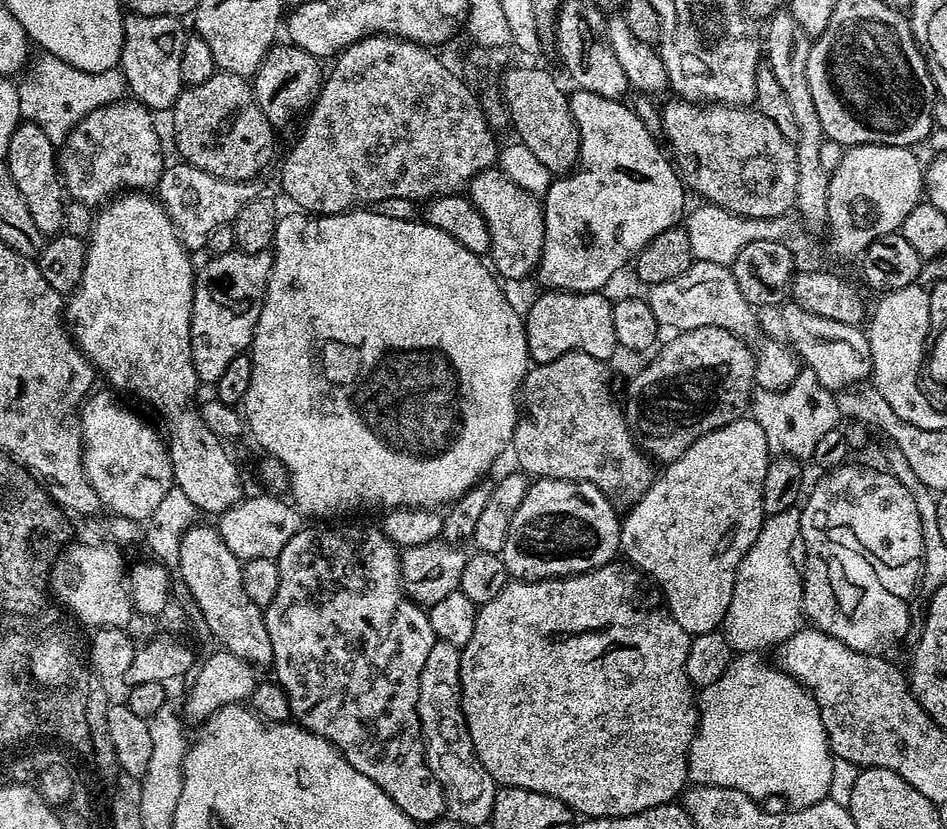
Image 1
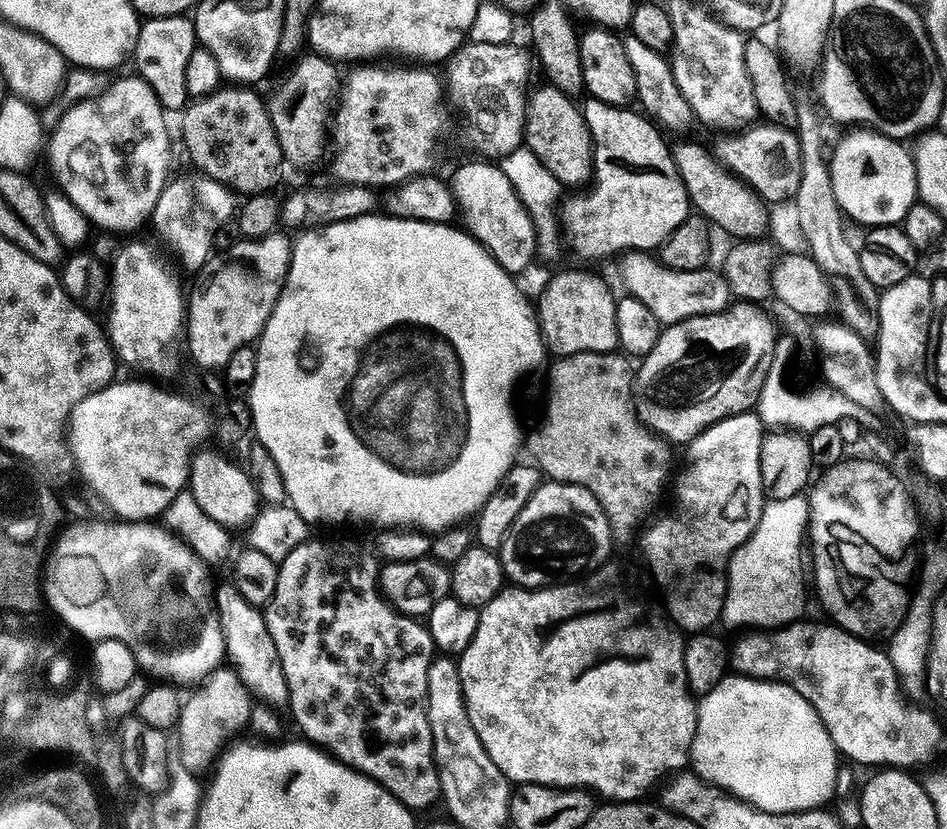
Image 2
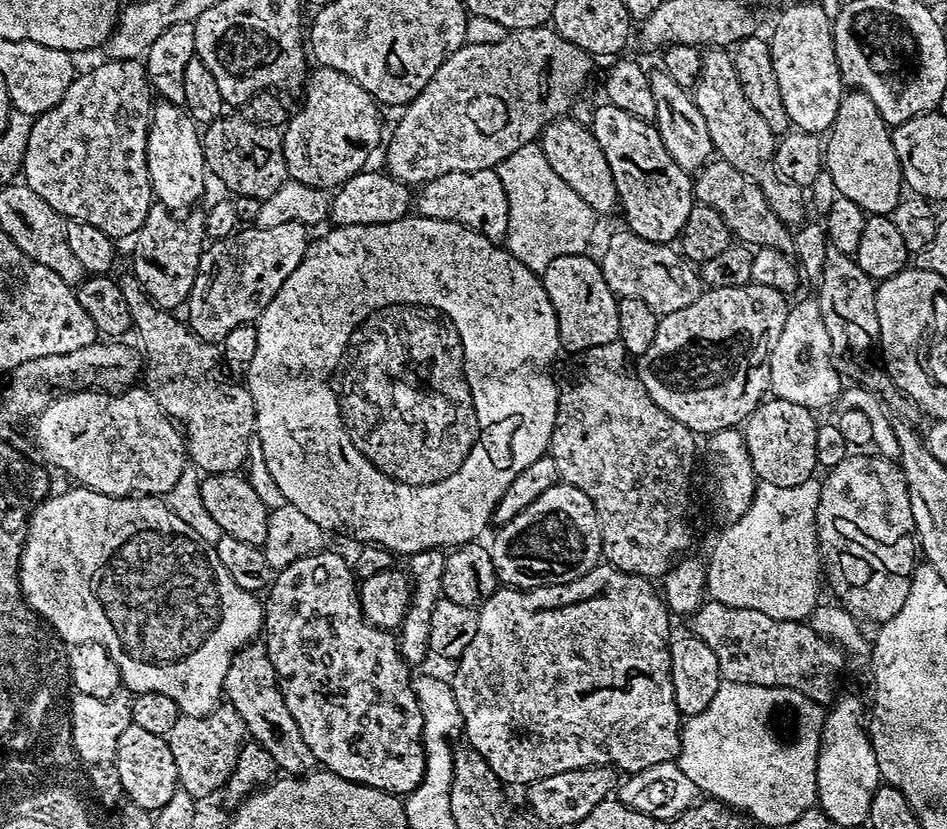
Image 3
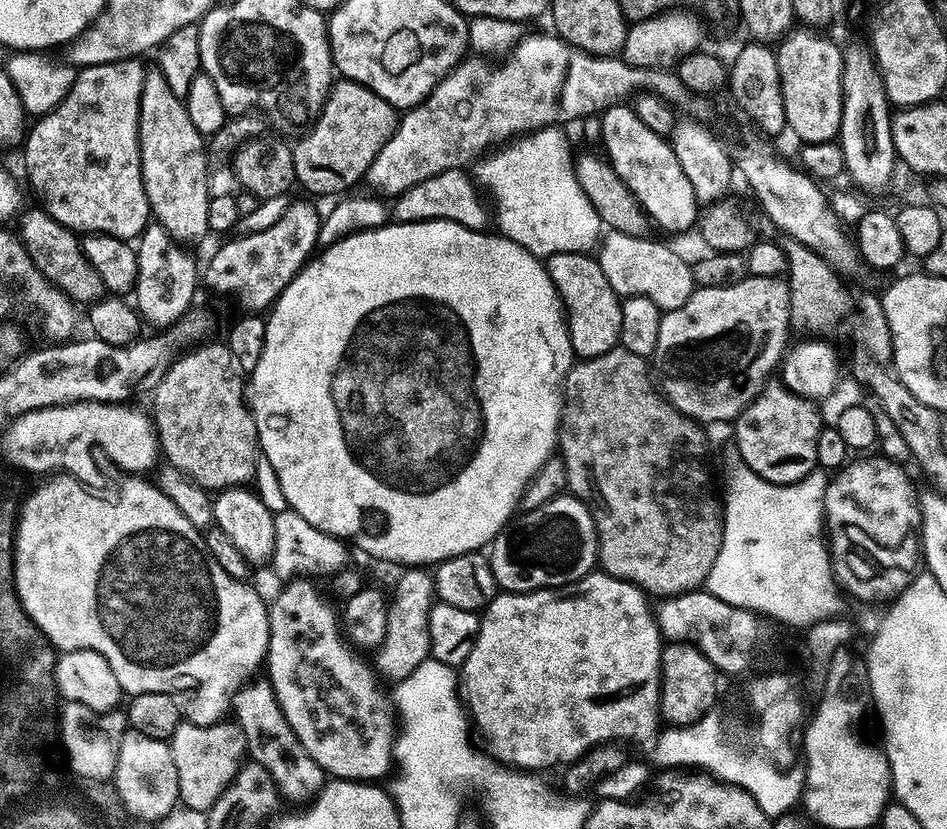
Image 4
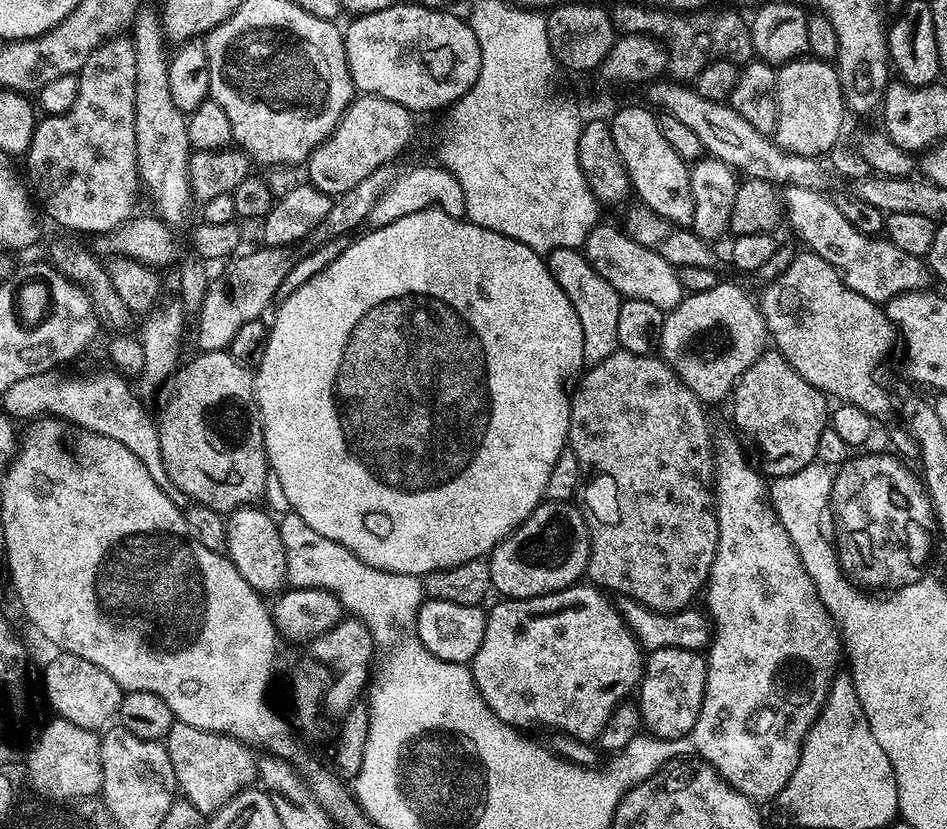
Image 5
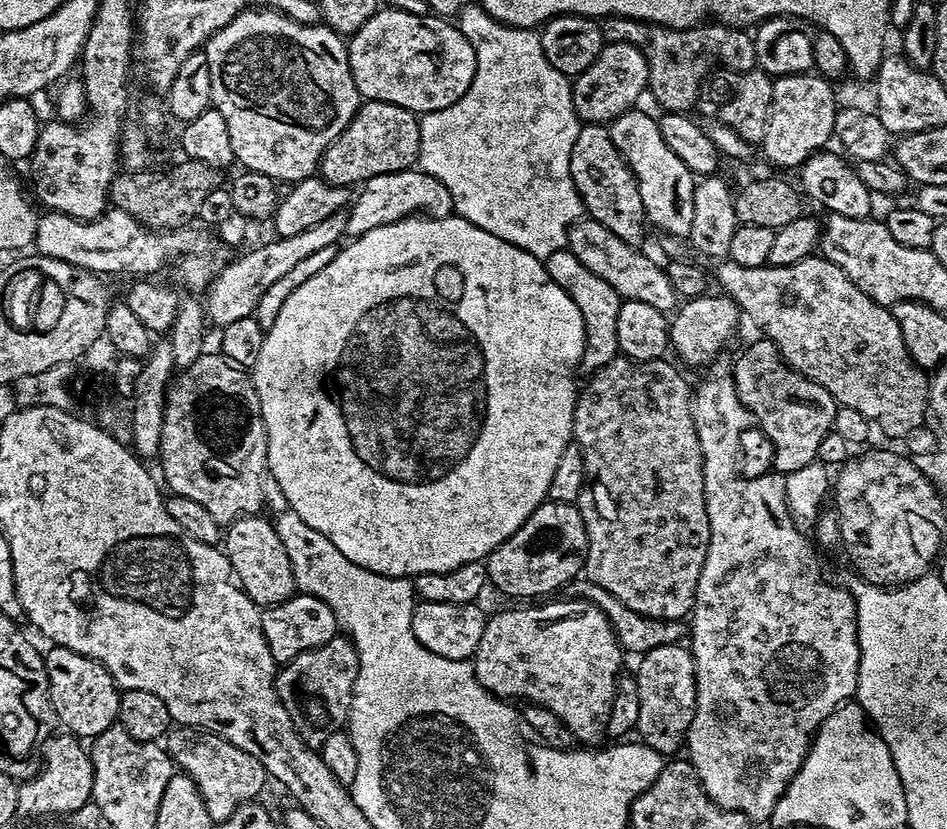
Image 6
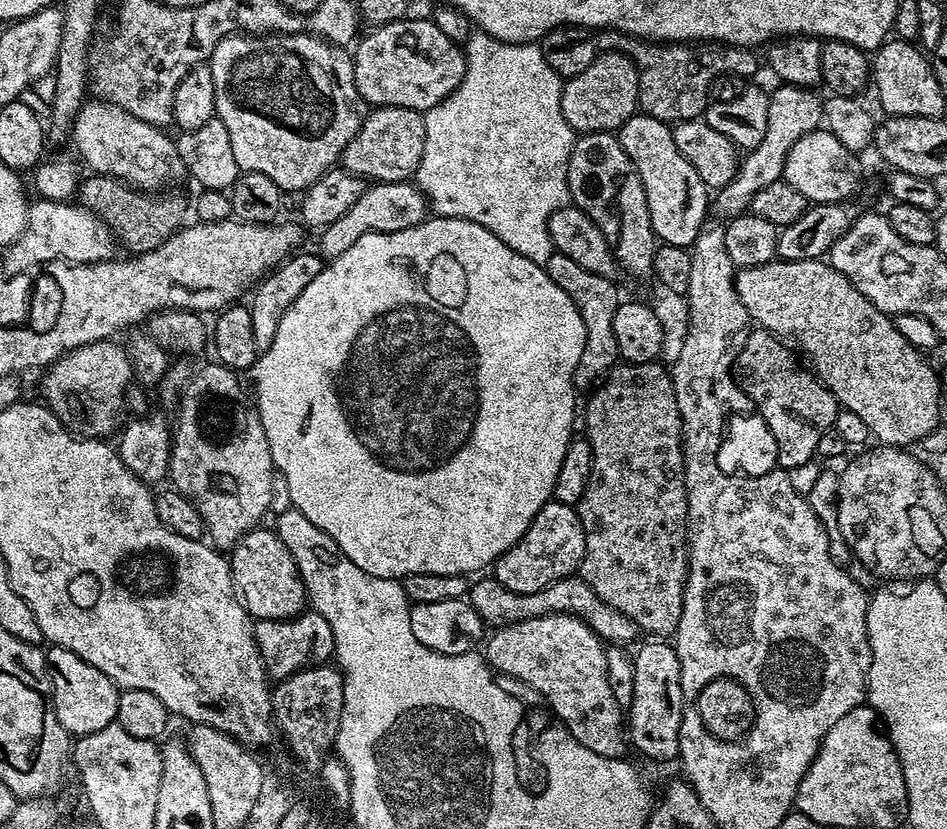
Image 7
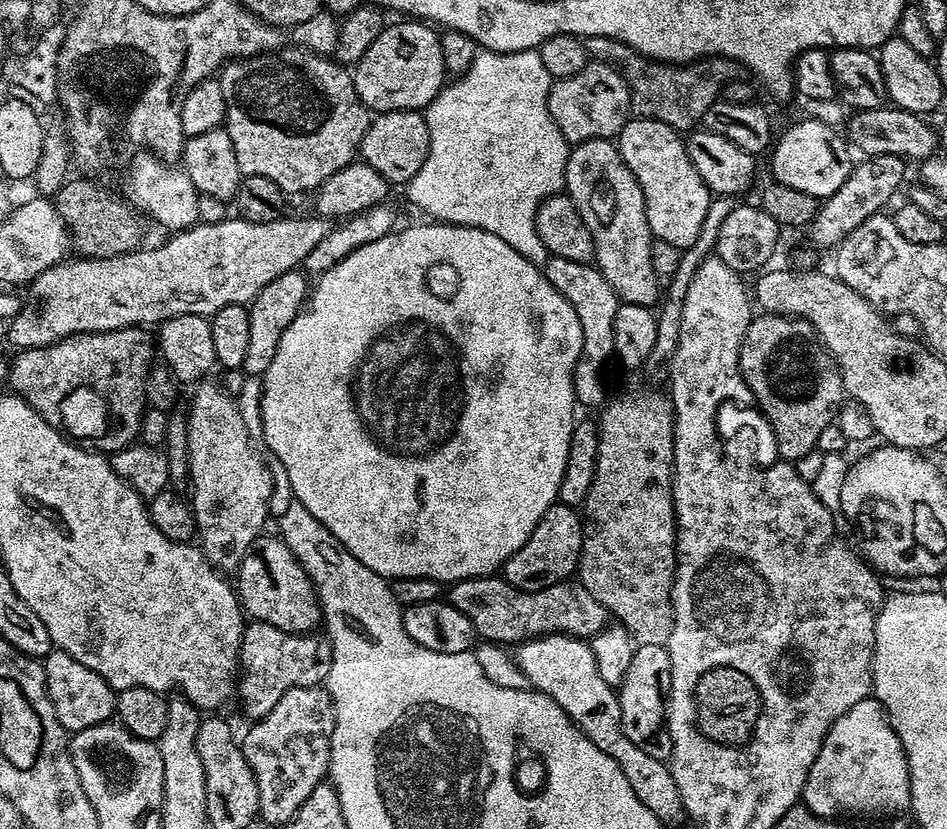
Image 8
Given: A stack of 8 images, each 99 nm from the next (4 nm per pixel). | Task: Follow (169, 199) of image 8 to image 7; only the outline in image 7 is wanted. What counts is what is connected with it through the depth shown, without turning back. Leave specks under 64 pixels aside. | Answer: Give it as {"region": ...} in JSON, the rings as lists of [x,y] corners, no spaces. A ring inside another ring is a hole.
{"region":[[[95,98],[85,101],[71,124],[70,142],[74,144],[81,158],[86,162],[91,173],[101,176],[112,176],[123,180],[141,191],[151,191],[160,184],[168,184],[180,176],[185,177],[187,172],[181,155],[178,154],[175,139],[168,136],[161,127],[142,122],[135,113],[122,110],[121,107],[106,103]]]}

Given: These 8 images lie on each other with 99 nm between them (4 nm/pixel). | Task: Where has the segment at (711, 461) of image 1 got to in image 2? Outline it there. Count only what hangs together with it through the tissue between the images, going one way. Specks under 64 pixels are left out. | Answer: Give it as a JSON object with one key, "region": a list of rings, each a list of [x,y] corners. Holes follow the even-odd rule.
{"region":[[[750,411],[743,412],[742,414],[734,414],[714,426],[710,426],[702,434],[695,436],[686,446],[688,465],[681,470],[680,477],[678,477],[678,472],[674,480],[674,488],[676,484],[676,516],[668,516],[665,520],[658,521],[653,528],[648,529],[644,534],[644,556],[648,559],[648,568],[652,571],[653,578],[660,583],[660,588],[664,591],[662,600],[666,605],[667,615],[670,617],[672,623],[685,633],[695,634],[711,629],[713,627],[711,624],[714,623],[715,620],[719,621],[721,619],[724,611],[724,595],[726,594],[726,586],[728,585],[728,558],[734,550],[738,550],[738,546],[742,546],[742,542],[746,542],[746,538],[750,538],[750,534],[754,534],[754,530],[762,518],[762,510],[766,503],[766,493],[762,486],[760,455],[762,454],[762,442],[764,441],[765,435],[765,424],[759,419],[755,411]]]}

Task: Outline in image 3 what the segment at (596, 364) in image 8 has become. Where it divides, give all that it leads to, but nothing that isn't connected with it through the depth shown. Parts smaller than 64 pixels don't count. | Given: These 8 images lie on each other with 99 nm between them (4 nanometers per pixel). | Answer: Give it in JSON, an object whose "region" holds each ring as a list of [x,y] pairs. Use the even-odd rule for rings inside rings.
{"region":[[[566,254],[562,258],[554,258],[554,262],[550,262],[550,266],[546,266],[542,273],[544,289],[558,318],[560,347],[568,354],[585,352],[588,348],[608,344],[618,337],[618,297],[610,290],[610,286],[606,286],[599,263],[590,257],[588,254]]]}

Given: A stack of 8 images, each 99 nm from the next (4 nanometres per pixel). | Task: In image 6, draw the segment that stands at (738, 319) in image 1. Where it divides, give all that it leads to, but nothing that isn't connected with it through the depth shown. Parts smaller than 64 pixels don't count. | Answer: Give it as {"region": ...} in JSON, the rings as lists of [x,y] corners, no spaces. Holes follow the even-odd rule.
{"region":[[[591,218],[576,220],[568,227],[566,247],[574,254],[574,258],[578,258],[578,262],[582,262],[582,266],[586,266],[586,270],[598,274],[598,278],[605,282],[610,282],[610,286],[614,286],[616,293],[624,300],[647,302],[649,306],[654,306],[654,310],[665,314],[677,307],[678,297],[674,286],[670,286],[667,271],[661,265],[659,268],[646,253],[640,252],[644,250],[622,242],[618,234],[610,234],[602,222]]]}

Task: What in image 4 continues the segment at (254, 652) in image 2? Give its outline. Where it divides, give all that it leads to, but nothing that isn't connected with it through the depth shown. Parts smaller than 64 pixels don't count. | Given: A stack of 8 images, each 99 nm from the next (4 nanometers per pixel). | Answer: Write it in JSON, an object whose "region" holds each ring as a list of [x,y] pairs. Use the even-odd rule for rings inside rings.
{"region":[[[256,678],[244,685],[232,700],[231,711],[236,712],[235,719],[240,725],[242,734],[246,734],[247,755],[251,763],[261,764],[274,780],[276,791],[285,801],[296,806],[304,806],[315,800],[326,783],[326,773],[298,742],[298,734],[290,730],[290,722],[282,714],[282,706],[278,706],[278,698],[274,694],[267,679]]]}

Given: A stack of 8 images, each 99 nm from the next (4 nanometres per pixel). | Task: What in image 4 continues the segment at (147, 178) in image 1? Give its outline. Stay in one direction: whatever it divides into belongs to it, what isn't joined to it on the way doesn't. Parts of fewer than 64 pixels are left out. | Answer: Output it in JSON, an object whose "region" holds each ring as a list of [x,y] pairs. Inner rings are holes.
{"region":[[[139,59],[106,62],[79,69],[72,88],[52,112],[29,127],[22,145],[28,180],[41,200],[43,211],[77,234],[101,232],[119,240],[135,241],[150,223],[143,172],[140,165],[139,110],[146,71]]]}

